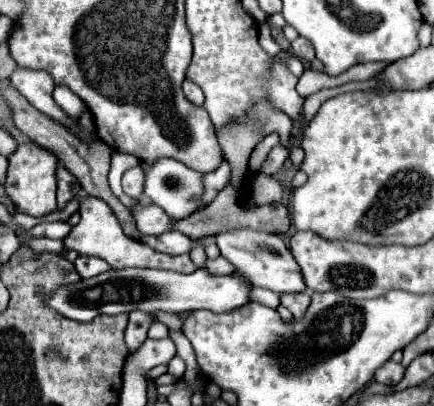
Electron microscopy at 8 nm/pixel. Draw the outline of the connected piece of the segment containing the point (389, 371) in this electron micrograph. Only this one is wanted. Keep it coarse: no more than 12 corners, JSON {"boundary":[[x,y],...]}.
{"boundary":[[387,360],[375,370],[375,382],[397,384],[405,370]]}

